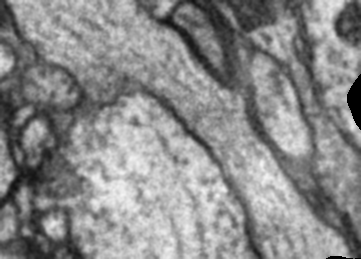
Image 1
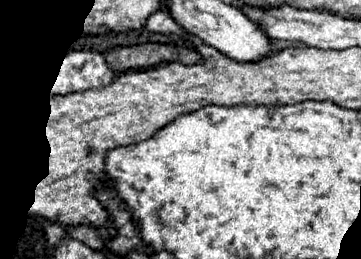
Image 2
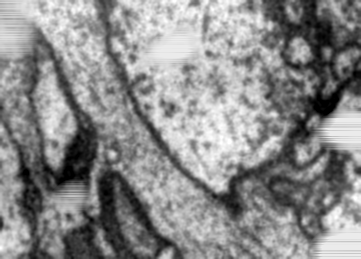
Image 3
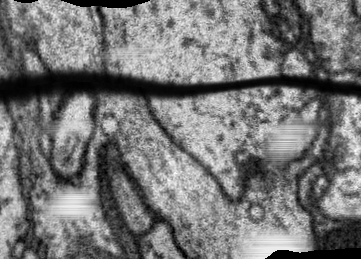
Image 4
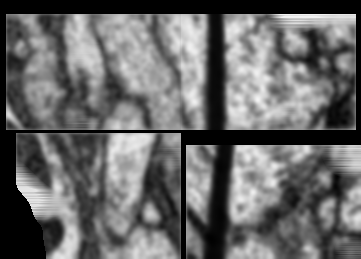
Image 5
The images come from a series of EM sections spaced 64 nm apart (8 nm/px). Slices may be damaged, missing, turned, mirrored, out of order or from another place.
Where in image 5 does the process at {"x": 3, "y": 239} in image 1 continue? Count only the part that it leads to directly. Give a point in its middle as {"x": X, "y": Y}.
{"x": 346, "y": 64}

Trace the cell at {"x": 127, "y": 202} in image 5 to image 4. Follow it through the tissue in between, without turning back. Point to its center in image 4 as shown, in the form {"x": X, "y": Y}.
{"x": 74, "y": 125}

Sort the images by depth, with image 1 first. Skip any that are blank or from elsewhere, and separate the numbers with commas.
1, 3, 4, 2, 5

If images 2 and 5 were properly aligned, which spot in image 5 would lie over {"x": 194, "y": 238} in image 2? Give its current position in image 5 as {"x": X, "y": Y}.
{"x": 282, "y": 108}

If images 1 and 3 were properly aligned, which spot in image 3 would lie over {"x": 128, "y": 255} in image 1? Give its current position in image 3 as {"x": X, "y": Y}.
{"x": 230, "y": 15}

